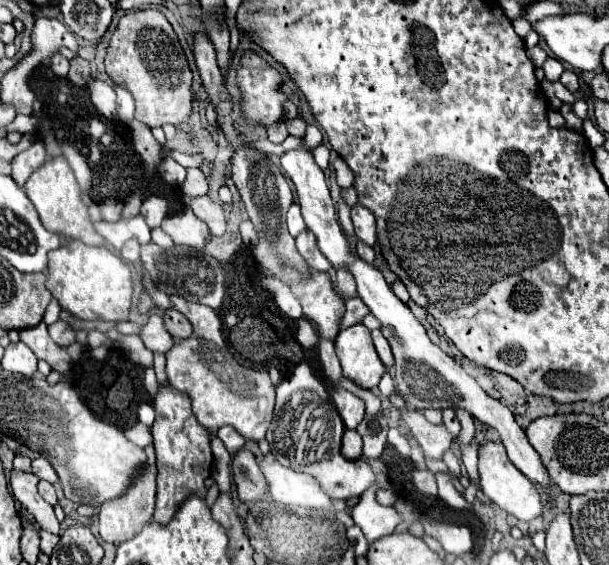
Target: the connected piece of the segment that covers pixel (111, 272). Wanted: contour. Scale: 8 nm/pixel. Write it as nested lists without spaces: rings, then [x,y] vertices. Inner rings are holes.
[[[69,240],[49,252],[47,288],[59,300],[63,310],[81,320],[121,322],[129,318],[133,304],[133,276],[125,260],[105,246],[89,246],[79,240]]]

